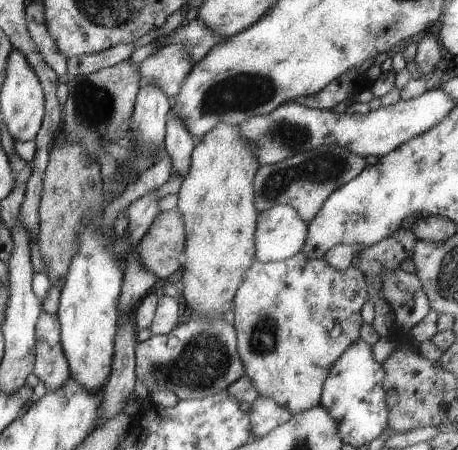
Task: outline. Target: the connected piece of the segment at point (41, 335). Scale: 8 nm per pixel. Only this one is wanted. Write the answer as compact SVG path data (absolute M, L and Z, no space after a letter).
M46 312L39 317L36 329L36 363L34 375L47 391L60 389L71 378L71 368L63 350L58 316Z

